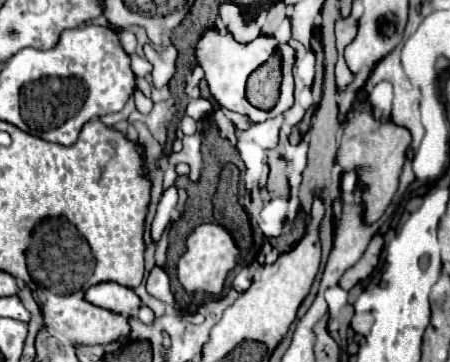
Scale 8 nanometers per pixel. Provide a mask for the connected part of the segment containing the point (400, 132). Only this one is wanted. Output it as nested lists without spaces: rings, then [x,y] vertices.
[[[352,103],[352,111],[356,117],[348,119],[344,129],[342,129],[342,145],[340,145],[340,155],[338,163],[342,165],[344,171],[356,169],[356,173],[364,179],[366,189],[362,193],[362,201],[366,207],[366,221],[374,223],[382,217],[386,207],[390,205],[396,189],[398,189],[398,179],[406,161],[406,149],[410,147],[410,133],[406,129],[400,129],[398,125],[392,125],[392,121],[378,123],[372,115],[366,115],[366,105]]]

